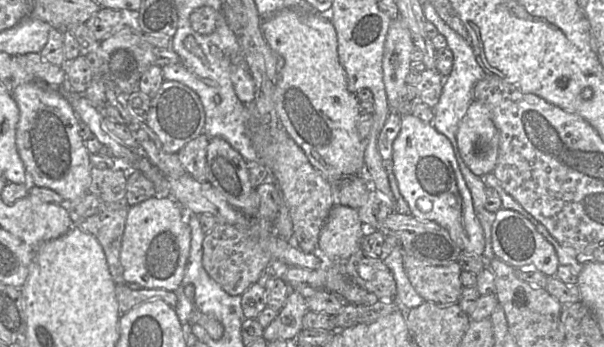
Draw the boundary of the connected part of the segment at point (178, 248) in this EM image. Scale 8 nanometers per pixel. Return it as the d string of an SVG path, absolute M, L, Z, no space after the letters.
M155 195L130 207L120 250L125 282L138 283L146 289L174 292L184 277L190 244L191 231L187 214L172 196Z

